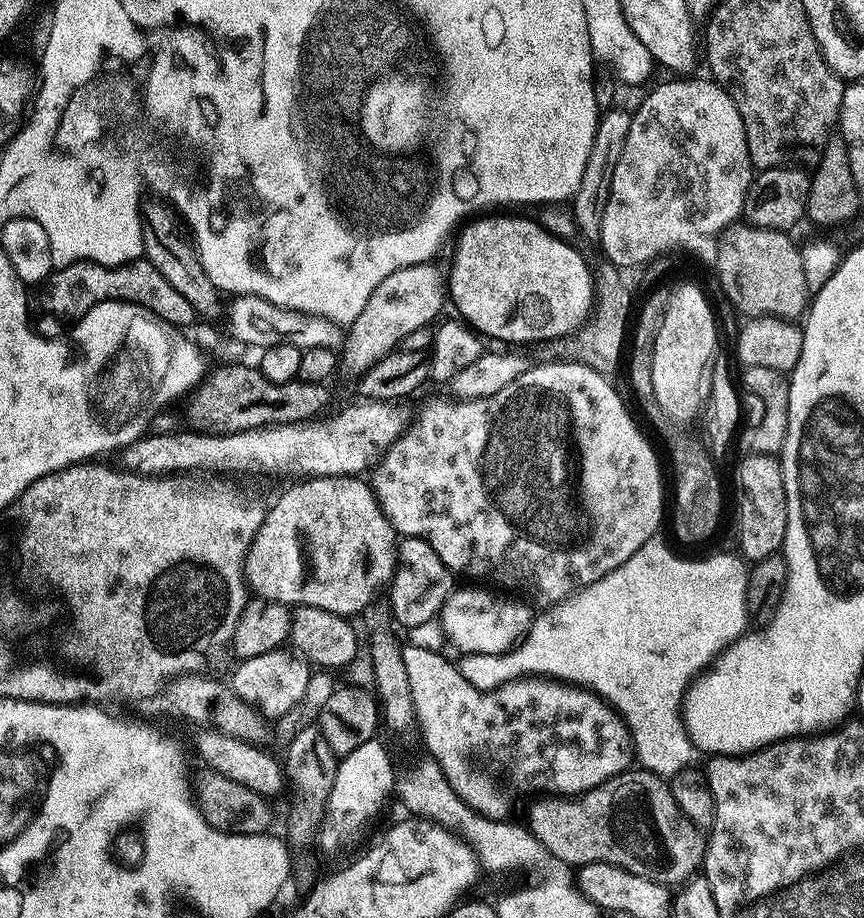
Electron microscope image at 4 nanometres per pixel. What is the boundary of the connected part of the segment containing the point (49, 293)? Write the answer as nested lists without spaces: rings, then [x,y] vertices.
[[[146,258],[131,260],[128,264],[117,264],[109,266],[107,264],[96,264],[92,260],[79,260],[65,268],[57,267],[47,280],[43,281],[44,305],[43,311],[53,312],[61,318],[79,318],[84,316],[98,302],[126,302],[127,304],[137,304],[150,314],[162,318],[168,324],[173,324],[175,328],[181,330],[191,329],[191,324],[198,320],[194,306],[186,302],[183,294],[178,294],[162,274]]]

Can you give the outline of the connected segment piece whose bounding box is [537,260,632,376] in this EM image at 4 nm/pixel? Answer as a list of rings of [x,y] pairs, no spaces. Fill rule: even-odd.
[[[602,260],[600,262],[593,269],[593,284],[596,287],[596,298],[593,313],[588,324],[581,328],[575,336],[569,337],[567,342],[555,340],[550,343],[541,343],[539,345],[539,357],[537,357],[541,363],[586,365],[596,372],[607,376],[613,375],[618,370],[616,368],[622,356],[622,348],[624,346],[625,349],[628,338],[632,294],[622,278],[624,276],[623,271],[610,261]]]

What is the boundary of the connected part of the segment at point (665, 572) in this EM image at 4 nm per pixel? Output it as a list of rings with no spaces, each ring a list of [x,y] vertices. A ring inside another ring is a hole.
[[[660,538],[647,540],[638,551],[630,554],[630,558],[626,558],[626,562],[622,566],[610,570],[610,574],[598,578],[598,582],[594,582],[590,586],[580,589],[579,592],[575,592],[573,596],[568,597],[563,603],[553,605],[549,610],[537,615],[533,619],[532,625],[525,632],[524,639],[509,648],[507,652],[503,652],[500,656],[498,654],[478,654],[477,652],[461,655],[459,657],[461,660],[458,660],[460,673],[462,678],[466,678],[466,682],[470,682],[470,686],[474,686],[480,692],[493,692],[496,688],[501,688],[504,684],[509,684],[521,678],[551,678],[556,682],[563,682],[567,685],[587,689],[588,692],[599,696],[623,721],[625,728],[630,733],[632,751],[639,767],[648,769],[656,776],[675,778],[691,765],[688,763],[691,762],[692,755],[694,755],[692,740],[688,736],[688,731],[684,729],[684,718],[682,715],[684,695],[687,694],[688,688],[691,687],[696,677],[701,675],[724,649],[731,647],[736,640],[739,640],[749,627],[750,621],[748,618],[748,607],[746,606],[748,569],[749,565],[736,554],[733,554],[733,556],[708,556],[705,560],[683,560],[682,557],[675,556],[660,541]]]

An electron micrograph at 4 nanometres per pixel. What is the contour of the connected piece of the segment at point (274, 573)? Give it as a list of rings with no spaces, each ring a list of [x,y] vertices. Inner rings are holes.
[[[313,476],[300,478],[292,484],[267,509],[264,524],[261,526],[252,549],[248,551],[245,564],[245,575],[251,591],[261,600],[276,600],[279,604],[289,606],[317,607],[318,610],[329,611],[330,614],[352,618],[355,612],[368,608],[376,600],[376,595],[383,593],[392,583],[392,576],[396,573],[398,559],[398,533],[388,521],[388,515],[380,508],[376,493],[372,491],[371,483],[360,476]]]

